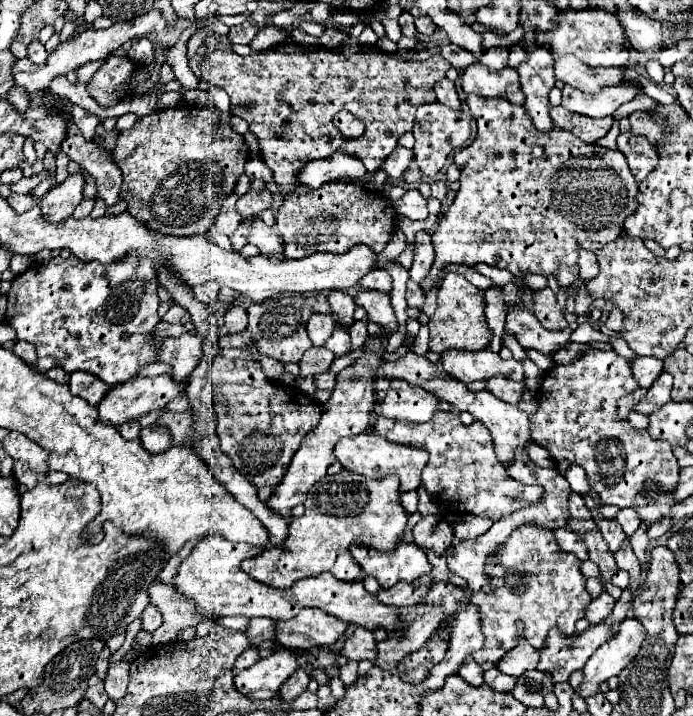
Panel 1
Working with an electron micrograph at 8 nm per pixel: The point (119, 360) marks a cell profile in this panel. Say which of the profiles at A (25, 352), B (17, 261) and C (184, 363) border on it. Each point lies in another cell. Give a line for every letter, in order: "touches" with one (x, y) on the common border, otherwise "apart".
A: touches (34, 349)
B: touches (25, 269)
C: touches (154, 353)

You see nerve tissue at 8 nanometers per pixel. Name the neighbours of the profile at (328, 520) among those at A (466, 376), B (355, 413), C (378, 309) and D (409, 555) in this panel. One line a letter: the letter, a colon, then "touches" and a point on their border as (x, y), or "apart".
A: apart
B: touches (312, 486)
C: apart
D: touches (354, 558)

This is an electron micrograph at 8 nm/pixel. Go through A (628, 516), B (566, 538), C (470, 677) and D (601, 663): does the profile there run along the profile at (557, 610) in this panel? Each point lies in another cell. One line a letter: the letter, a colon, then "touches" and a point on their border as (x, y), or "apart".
A: apart
B: touches (562, 548)
C: touches (475, 660)
D: apart

